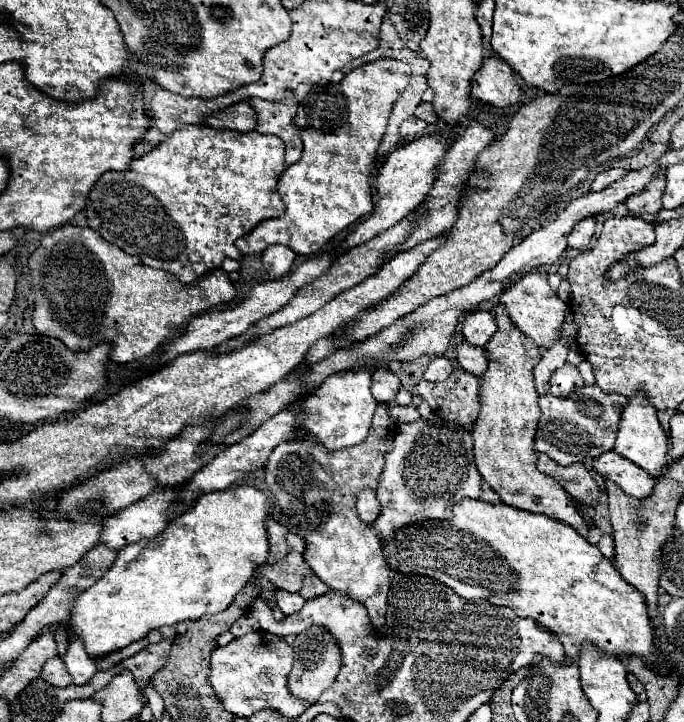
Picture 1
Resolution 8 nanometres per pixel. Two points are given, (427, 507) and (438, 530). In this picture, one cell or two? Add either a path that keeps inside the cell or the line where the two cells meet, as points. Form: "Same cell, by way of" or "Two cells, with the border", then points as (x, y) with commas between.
Two cells, with the border (396, 534), (397, 530), (421, 523), (422, 521), (432, 519), (438, 519), (438, 521), (448, 520), (453, 515), (452, 507), (467, 499)

